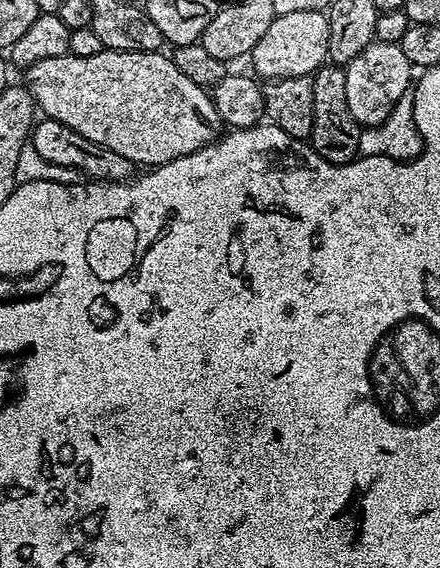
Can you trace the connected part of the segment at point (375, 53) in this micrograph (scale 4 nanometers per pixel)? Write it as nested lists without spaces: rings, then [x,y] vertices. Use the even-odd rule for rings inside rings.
[[[374,39],[372,43],[349,64],[344,66],[347,87],[347,107],[350,115],[358,126],[368,127],[378,125],[391,115],[395,103],[403,99],[403,95],[410,92],[411,82],[415,77],[415,67],[403,55],[400,44],[392,45]]]

